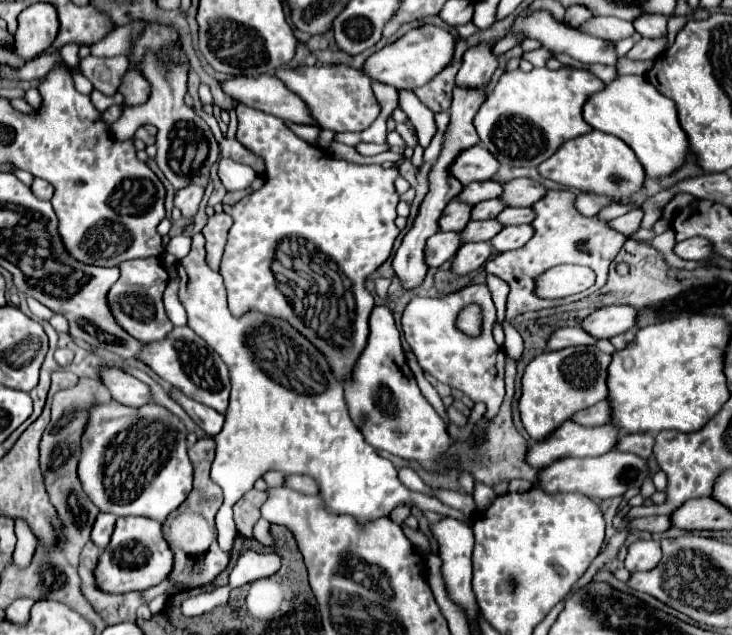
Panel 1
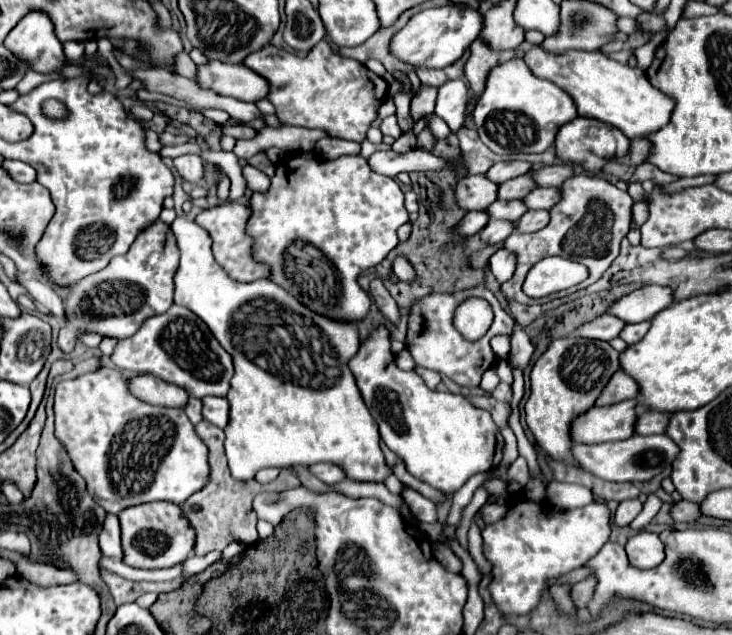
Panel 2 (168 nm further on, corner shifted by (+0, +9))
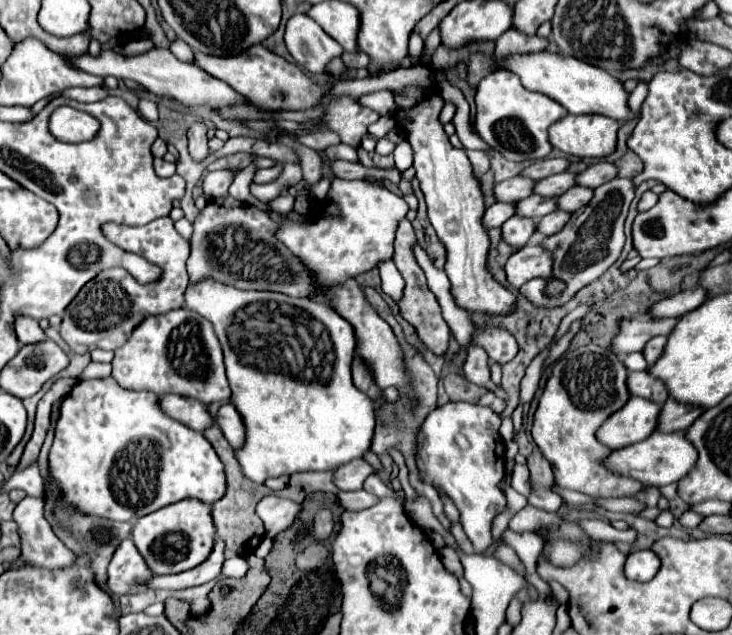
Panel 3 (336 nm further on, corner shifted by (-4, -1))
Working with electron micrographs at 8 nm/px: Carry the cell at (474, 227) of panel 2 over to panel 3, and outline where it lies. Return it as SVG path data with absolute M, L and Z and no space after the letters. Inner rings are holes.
M493 203L483 217L483 223L487 229L491 227L501 227L509 217L515 215L515 207L517 203Z

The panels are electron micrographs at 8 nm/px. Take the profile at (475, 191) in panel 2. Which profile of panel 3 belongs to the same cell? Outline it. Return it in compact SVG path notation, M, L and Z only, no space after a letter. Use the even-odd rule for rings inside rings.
M519 175L519 177L497 183L495 197L497 197L497 201L505 201L505 199L521 201L521 199L525 199L525 197L529 197L533 193L533 187L535 187L533 179Z

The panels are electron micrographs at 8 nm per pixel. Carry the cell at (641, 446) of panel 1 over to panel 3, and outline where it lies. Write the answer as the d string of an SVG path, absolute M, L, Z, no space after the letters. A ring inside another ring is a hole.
M667 399L663 409L661 409L661 415L659 415L659 427L657 431L683 431L687 427L693 425L693 421L703 413L705 409L703 407L693 407L693 405L685 405L685 403L679 403L675 399Z

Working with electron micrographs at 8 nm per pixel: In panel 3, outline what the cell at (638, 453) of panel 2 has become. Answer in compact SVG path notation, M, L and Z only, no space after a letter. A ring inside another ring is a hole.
M655 431L645 441L639 441L629 447L613 451L605 459L605 465L613 473L633 477L633 479L637 479L645 485L651 485L651 487L663 487L663 485L677 483L679 479L683 479L693 469L695 461L697 461L697 449L689 443L689 439L685 437L685 431L675 431L675 433Z

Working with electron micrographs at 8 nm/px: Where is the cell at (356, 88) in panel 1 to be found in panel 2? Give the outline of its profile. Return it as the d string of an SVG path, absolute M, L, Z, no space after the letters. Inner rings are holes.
M319 41L307 55L295 55L295 53L277 49L273 45L267 45L265 49L261 49L261 53L253 53L253 57L245 61L245 65L269 81L271 91L267 99L275 105L279 121L295 127L307 127L307 129L327 129L333 137L341 137L349 141L363 143L367 139L367 129L377 119L379 105L387 99L389 85L383 77L377 77L375 73L365 69L363 63L355 59L341 57L329 47L327 41Z

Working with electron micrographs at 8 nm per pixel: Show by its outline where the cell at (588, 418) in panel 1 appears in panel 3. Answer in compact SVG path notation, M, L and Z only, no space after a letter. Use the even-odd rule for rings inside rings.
M649 371L629 373L627 387L629 387L631 395L651 399L651 401L655 401L659 405L663 405L667 401L667 397L669 397L669 391L667 391L665 383L661 379L657 379L657 377L653 377Z

